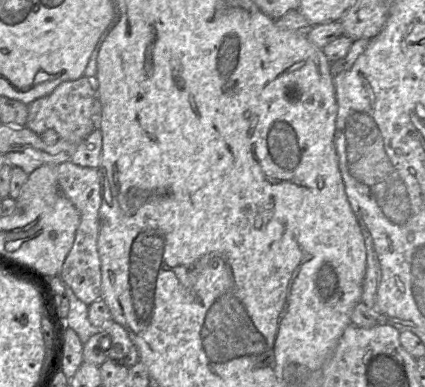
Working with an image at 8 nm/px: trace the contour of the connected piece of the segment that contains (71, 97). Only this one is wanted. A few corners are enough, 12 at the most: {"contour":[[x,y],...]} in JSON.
{"contour":[[96,77],[29,105],[26,126],[80,143],[95,129]]}

